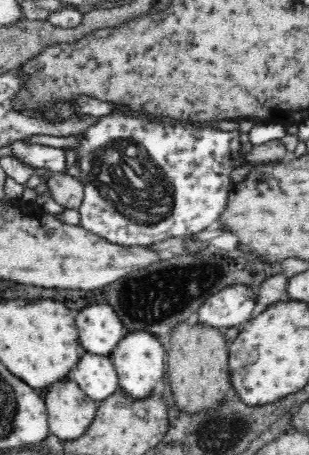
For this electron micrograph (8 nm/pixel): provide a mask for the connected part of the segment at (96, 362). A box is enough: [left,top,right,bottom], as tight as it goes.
[68,352,119,401]

